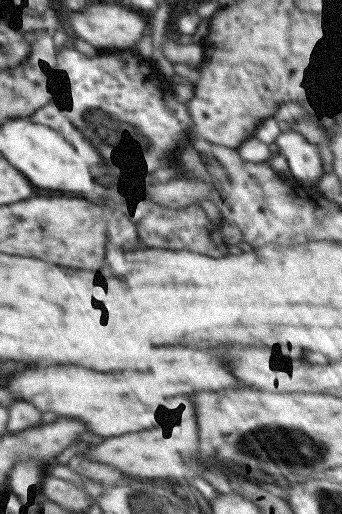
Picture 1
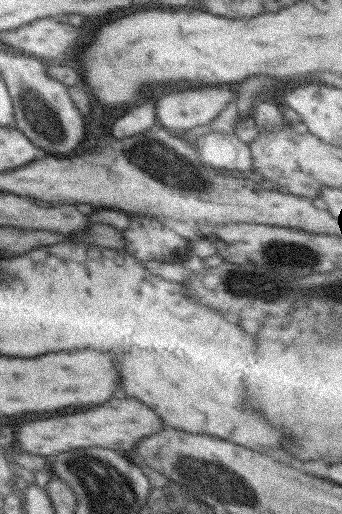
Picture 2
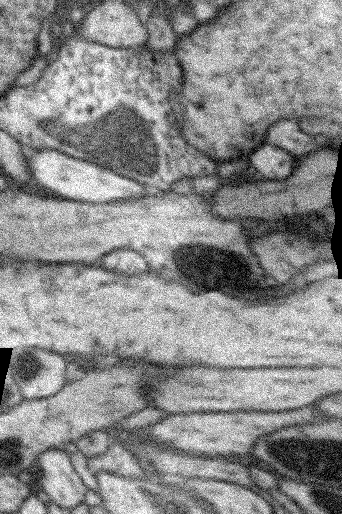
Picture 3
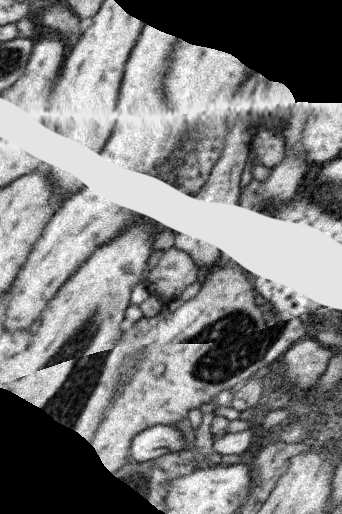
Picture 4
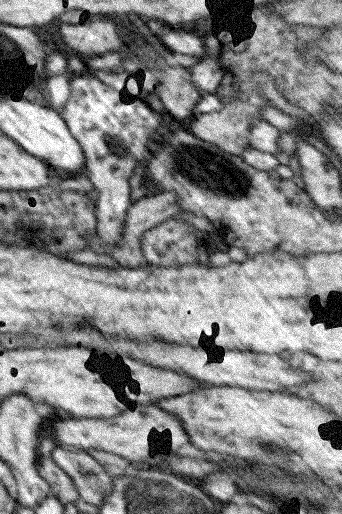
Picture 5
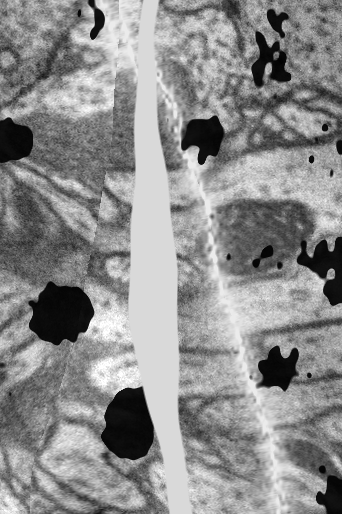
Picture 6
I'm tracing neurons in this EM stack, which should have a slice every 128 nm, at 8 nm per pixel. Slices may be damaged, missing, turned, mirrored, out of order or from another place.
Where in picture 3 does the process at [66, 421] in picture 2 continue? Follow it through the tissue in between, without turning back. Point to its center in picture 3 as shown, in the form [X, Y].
[213, 434]

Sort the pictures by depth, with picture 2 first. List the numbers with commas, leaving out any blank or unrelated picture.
2, 4, 5, 1, 3, 6

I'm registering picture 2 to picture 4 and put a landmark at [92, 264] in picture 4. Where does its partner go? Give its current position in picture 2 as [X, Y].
[194, 312]

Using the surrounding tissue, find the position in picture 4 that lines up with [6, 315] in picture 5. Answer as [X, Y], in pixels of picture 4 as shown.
[167, 66]

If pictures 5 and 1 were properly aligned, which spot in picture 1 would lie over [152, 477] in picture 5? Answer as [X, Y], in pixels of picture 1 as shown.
[159, 495]

